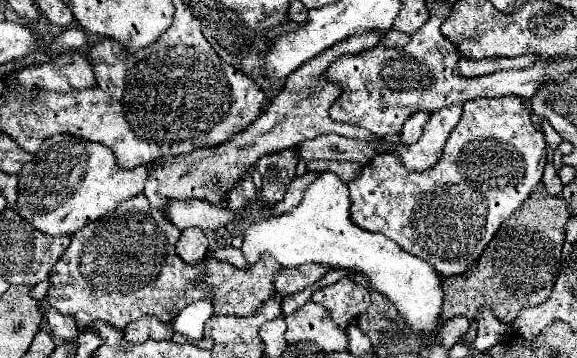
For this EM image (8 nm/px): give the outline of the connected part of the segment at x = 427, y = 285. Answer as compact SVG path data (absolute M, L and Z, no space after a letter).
M322 172L306 188L302 202L292 212L256 220L244 230L242 252L244 252L244 258L248 260L248 266L254 266L264 254L270 254L282 268L296 268L296 266L314 262L314 264L326 264L326 266L332 266L332 268L346 268L346 270L352 270L352 272L360 272L360 274L370 278L372 286L378 292L382 292L384 296L388 296L396 304L400 316L406 318L412 332L416 332L420 336L430 336L432 332L436 332L436 326L438 326L436 320L440 316L440 306L442 306L442 288L440 288L438 272L432 266L428 266L424 260L404 252L388 236L368 232L368 230L360 228L358 224L354 224L352 218L350 218L350 206L352 206L352 202L350 202L348 186L336 174Z

